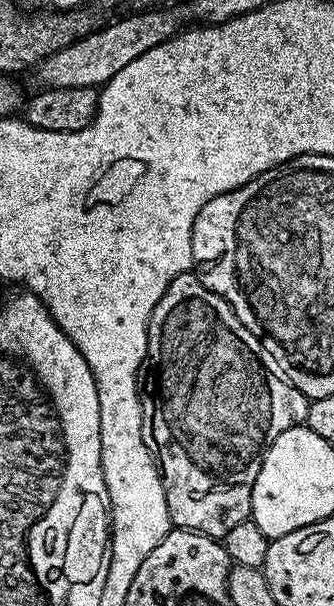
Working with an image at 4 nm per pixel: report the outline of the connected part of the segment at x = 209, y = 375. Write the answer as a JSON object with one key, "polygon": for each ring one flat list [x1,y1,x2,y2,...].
{"polygon":[[190,272,181,274,163,292,159,304,155,304,153,315,149,321,149,339,147,340,147,352,143,363,143,381,140,383,141,391,141,411,143,412,143,428,155,451,155,461,159,467,163,492,167,496,167,512,170,523,174,527,183,530,195,530,199,534,205,534,208,538,224,539,235,524,246,521,251,514,251,496,253,495,253,485,257,479,257,473,261,467,261,459,265,457,271,443,283,432,287,432,289,426,302,425,309,417,310,399,305,397,299,388,295,388,286,380,281,369,275,364,271,352,263,348,263,344,253,335,246,326,241,323,239,316,215,292,211,292,196,273]]}

